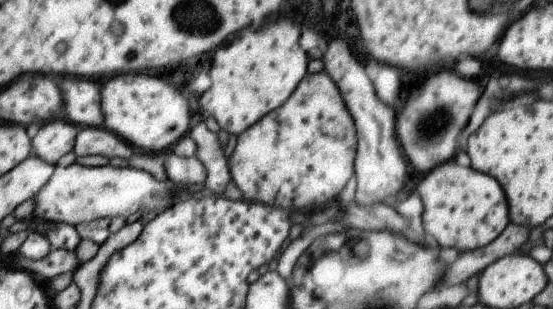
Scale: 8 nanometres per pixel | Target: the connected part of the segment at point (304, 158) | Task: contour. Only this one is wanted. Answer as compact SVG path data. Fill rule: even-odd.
M325 72L305 74L285 104L271 110L261 124L253 124L253 128L237 136L235 148L227 160L229 177L245 201L309 211L309 206L319 206L335 198L353 174L355 138L355 124L345 110L337 86L331 84L331 78Z

